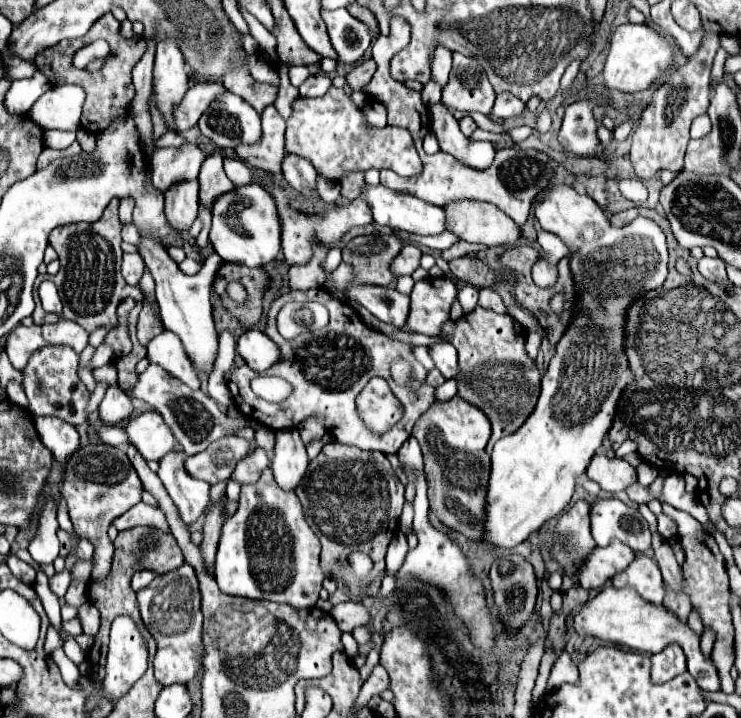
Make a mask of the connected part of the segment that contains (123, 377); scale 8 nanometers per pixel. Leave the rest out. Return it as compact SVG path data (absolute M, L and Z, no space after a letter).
M135 339L133 352L129 353L127 357L116 359L115 367L118 371L118 385L121 385L123 389L131 389L133 381L137 381L136 365L145 355L147 355L147 349L139 343L138 339Z

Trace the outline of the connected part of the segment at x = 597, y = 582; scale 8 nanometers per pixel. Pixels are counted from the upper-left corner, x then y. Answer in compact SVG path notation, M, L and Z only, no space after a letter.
M611 541L607 547L595 547L587 559L579 565L577 577L583 589L599 589L615 573L625 569L633 561L635 551L623 545L621 541Z

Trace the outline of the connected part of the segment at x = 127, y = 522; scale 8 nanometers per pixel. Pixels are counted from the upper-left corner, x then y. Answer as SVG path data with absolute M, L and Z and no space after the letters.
M137 503L129 511L125 511L121 517L117 517L113 521L113 525L117 527L117 531L131 529L135 525L151 525L151 527L157 527L157 529L165 529L169 533L169 525L167 525L161 509L145 505L145 503Z

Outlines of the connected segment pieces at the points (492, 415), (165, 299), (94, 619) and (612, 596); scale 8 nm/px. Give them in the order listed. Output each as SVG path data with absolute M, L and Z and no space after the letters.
M475 307L471 313L467 313L467 315L463 315L463 319L459 319L459 321L447 321L445 325L443 325L443 329L441 329L441 337L445 337L449 343L453 343L453 347L457 349L457 353L459 353L459 371L457 371L457 375L455 375L455 381L457 381L457 387L459 387L459 391L457 391L457 395L461 397L461 399L465 399L467 403L471 403L471 405L477 405L485 415L487 415L487 419L489 419L489 423L491 423L491 439L489 439L489 443L487 443L487 453L491 455L491 451L493 451L493 445L495 445L495 441L497 439L501 439L501 437L505 437L505 435L511 435L511 433L515 433L527 419L529 419L529 415L535 411L535 405L537 405L537 399L539 399L539 395L541 395L541 371L537 369L537 363L535 363L535 359L531 359L529 355L527 355L527 351L525 351L525 329L517 323L517 321L513 321L513 317L511 315L499 315L499 313L493 313L493 311L489 311L489 309L483 309L483 307Z
M141 239L139 253L141 253L145 265L149 267L151 275L155 279L155 285L157 285L155 287L155 297L157 297L157 305L161 309L163 327L173 331L181 339L183 349L185 349L189 361L193 363L193 367L197 371L211 373L215 369L215 361L217 361L217 353L219 353L213 307L211 307L211 289L213 289L215 273L223 263L221 257L217 257L213 253L203 261L201 271L197 275L185 275L177 267L177 263L171 261L169 253L163 251L163 249L157 249L157 245L153 245L153 241Z
M83 603L79 607L77 617L81 621L81 627L83 627L85 635L97 635L97 631L99 631L99 613L91 603Z
M605 587L593 599L589 599L581 607L581 611L575 613L573 629L577 631L579 637L595 637L611 645L621 645L621 649L631 649L639 653L657 653L657 651L662 651L667 643L677 641L687 655L687 670L695 677L697 685L705 691L719 691L717 669L713 667L709 659L701 655L699 637L687 625L681 625L673 617L673 613L669 613L665 607L651 605L645 599L641 599L635 589Z

